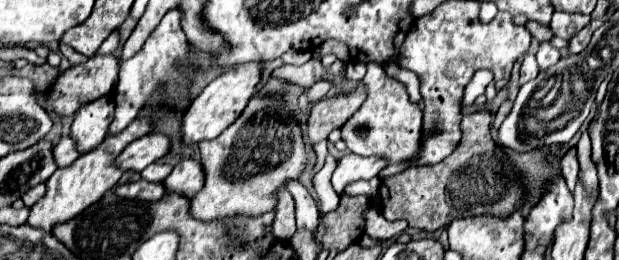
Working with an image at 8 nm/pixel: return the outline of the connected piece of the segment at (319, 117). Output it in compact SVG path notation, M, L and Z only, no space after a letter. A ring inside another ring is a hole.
M358 84L348 94L336 94L334 98L326 98L314 104L312 114L306 122L306 138L310 146L326 140L334 128L340 128L366 100L364 84Z

